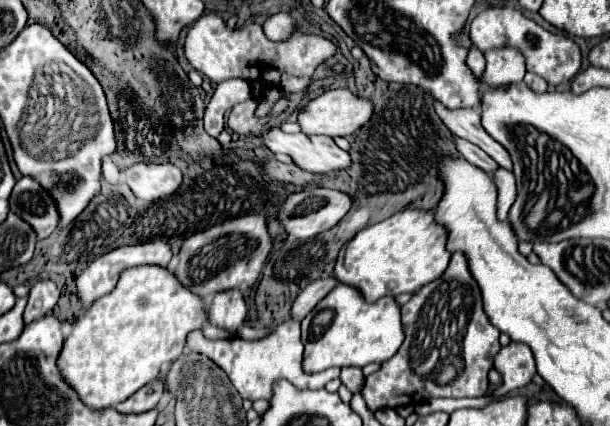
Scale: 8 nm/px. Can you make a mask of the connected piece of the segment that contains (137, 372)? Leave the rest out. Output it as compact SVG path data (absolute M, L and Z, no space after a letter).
M135 266L121 274L115 290L75 316L73 332L59 352L59 374L87 408L109 408L155 380L161 364L177 360L187 332L199 330L203 320L203 300L181 286L173 272L159 266Z

